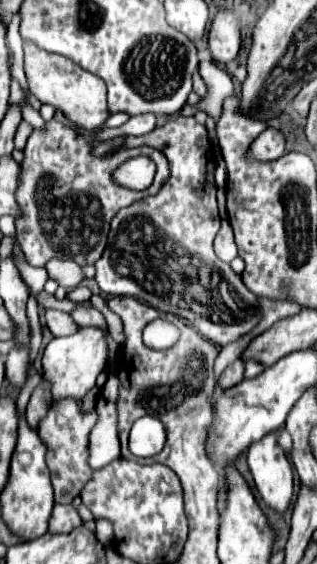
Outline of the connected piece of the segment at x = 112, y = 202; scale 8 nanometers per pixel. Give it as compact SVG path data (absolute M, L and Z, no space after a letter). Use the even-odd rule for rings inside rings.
M56 119L48 121L44 129L34 129L28 137L18 187L18 203L24 213L16 221L16 233L24 259L30 265L44 267L52 257L76 261L80 267L96 263L106 247L112 217L134 201L154 195L170 173L168 159L154 147L118 149L108 155L94 155L92 149L94 145L78 133L78 129ZM136 155L146 155L156 163L154 183L144 191L130 191L114 185L112 171L128 157Z

